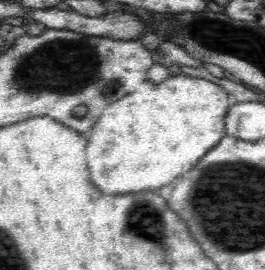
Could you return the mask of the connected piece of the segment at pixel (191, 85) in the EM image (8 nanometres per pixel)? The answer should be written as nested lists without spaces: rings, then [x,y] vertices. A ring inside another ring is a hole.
[[[172,73],[161,83],[147,80],[129,95],[111,103],[99,121],[83,133],[87,140],[89,175],[97,189],[107,195],[155,189],[191,171],[191,168],[225,136],[225,116],[234,101],[221,86],[184,73]]]

